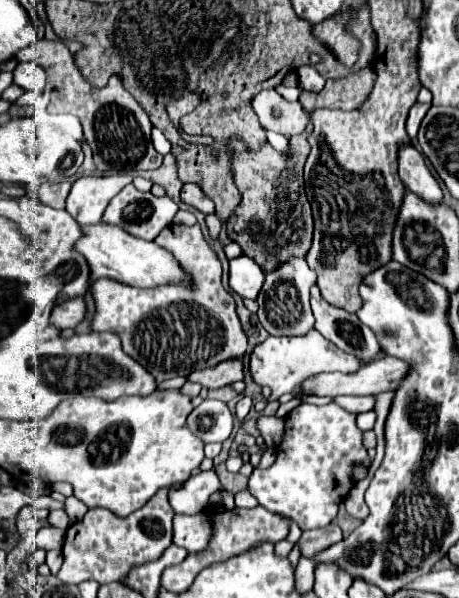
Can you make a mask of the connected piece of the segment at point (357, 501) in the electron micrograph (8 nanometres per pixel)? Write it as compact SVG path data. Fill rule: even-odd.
M359 482L359 484L355 486L355 490L351 490L349 498L345 500L345 508L347 508L347 512L349 512L353 518L365 520L367 514L369 514L369 508L367 508L365 498L363 498L367 486L369 486L369 482Z

